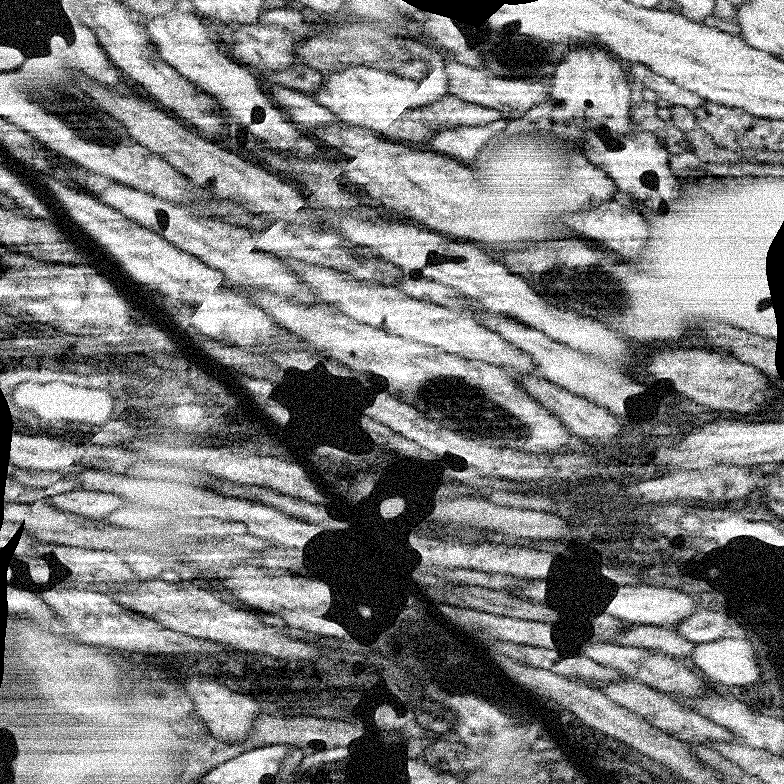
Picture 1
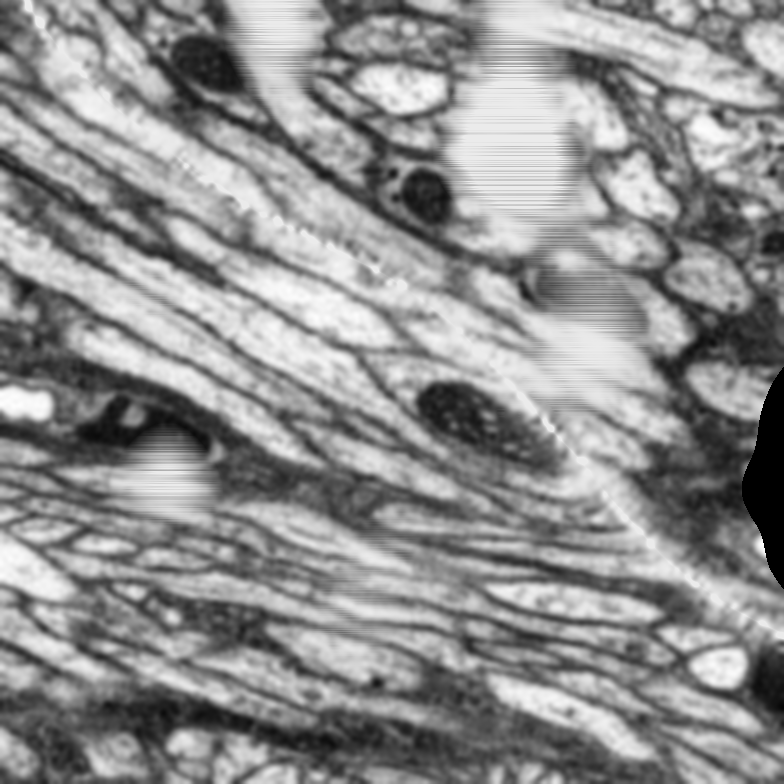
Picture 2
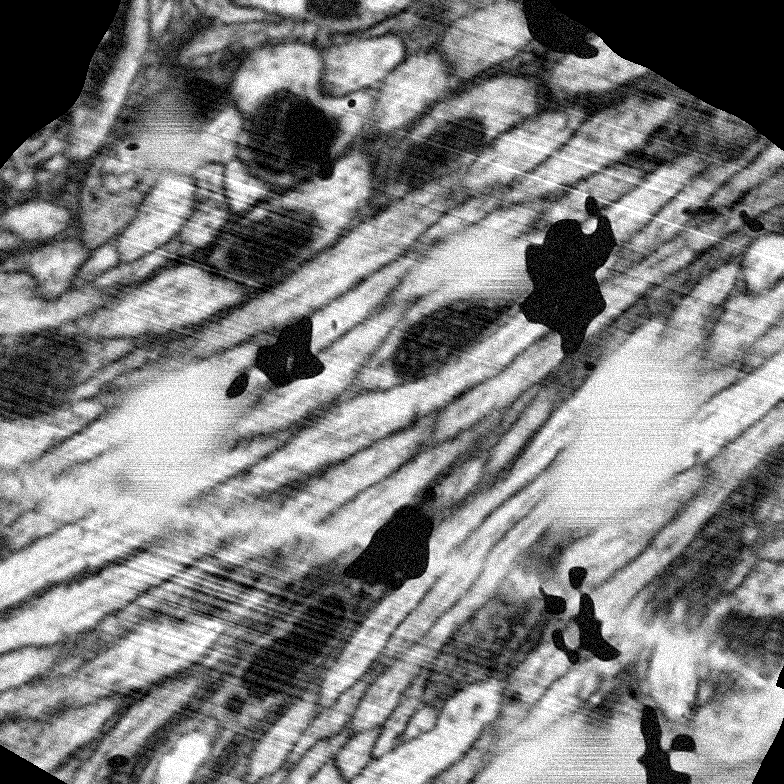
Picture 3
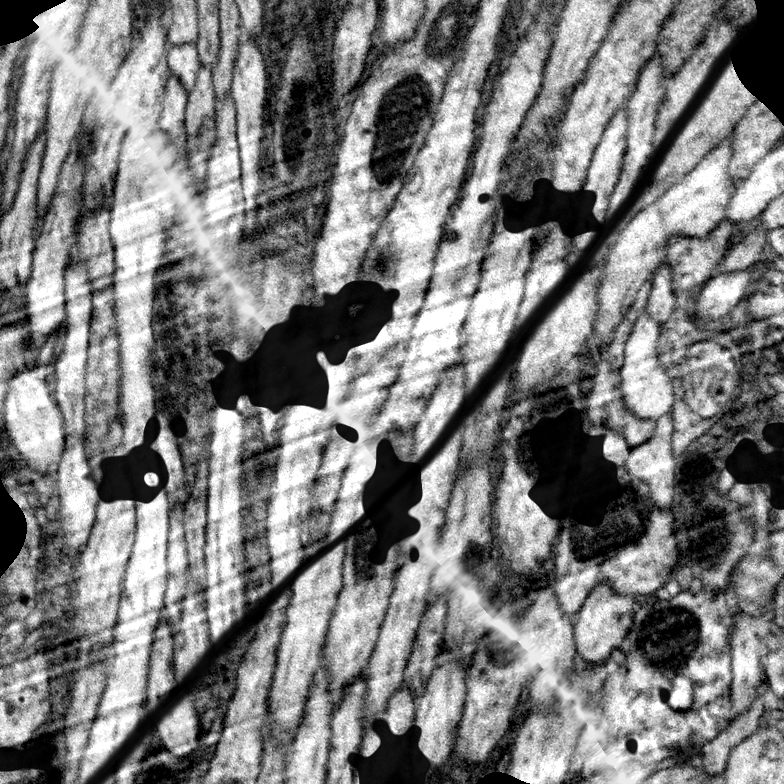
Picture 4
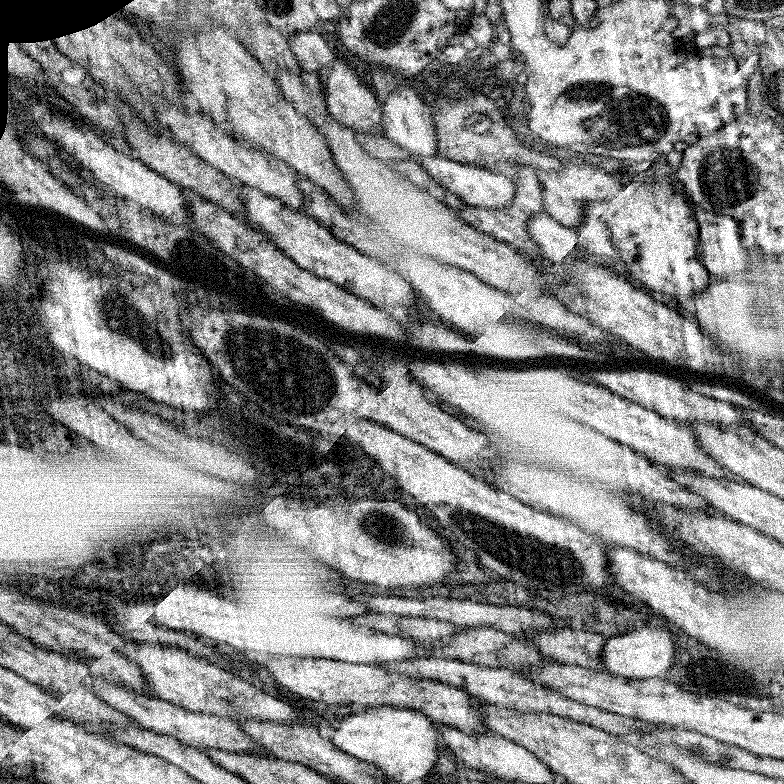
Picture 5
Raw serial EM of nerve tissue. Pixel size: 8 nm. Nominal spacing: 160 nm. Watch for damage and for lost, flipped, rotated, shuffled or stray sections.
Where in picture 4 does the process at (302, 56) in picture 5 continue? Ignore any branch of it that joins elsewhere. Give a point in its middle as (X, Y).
(779, 173)

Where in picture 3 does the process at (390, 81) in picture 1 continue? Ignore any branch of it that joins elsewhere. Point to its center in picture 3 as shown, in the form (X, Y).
(170, 202)

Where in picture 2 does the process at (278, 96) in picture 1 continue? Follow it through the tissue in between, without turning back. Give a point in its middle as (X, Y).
(328, 89)

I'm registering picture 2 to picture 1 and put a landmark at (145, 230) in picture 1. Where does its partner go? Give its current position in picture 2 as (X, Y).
(185, 207)

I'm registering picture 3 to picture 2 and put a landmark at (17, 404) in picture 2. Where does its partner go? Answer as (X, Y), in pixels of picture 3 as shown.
(211, 730)

